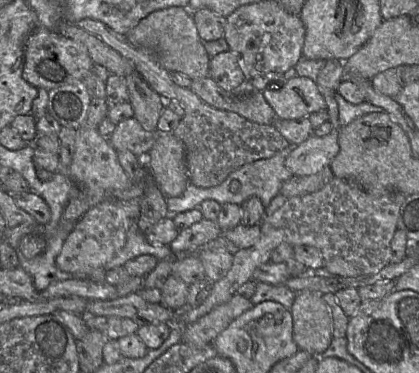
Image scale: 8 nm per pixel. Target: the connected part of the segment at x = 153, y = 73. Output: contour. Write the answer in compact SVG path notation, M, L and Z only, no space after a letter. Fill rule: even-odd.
M82 19L76 25L119 52L132 64L134 72L141 76L164 100L178 100L184 106L185 114L172 133L184 145L190 184L201 188L217 186L241 166L255 160L272 157L290 146L291 143L273 124L259 124L235 112L217 109L204 102L190 88L175 84L170 78L170 71L163 68L155 54L133 45L127 36L93 19Z

